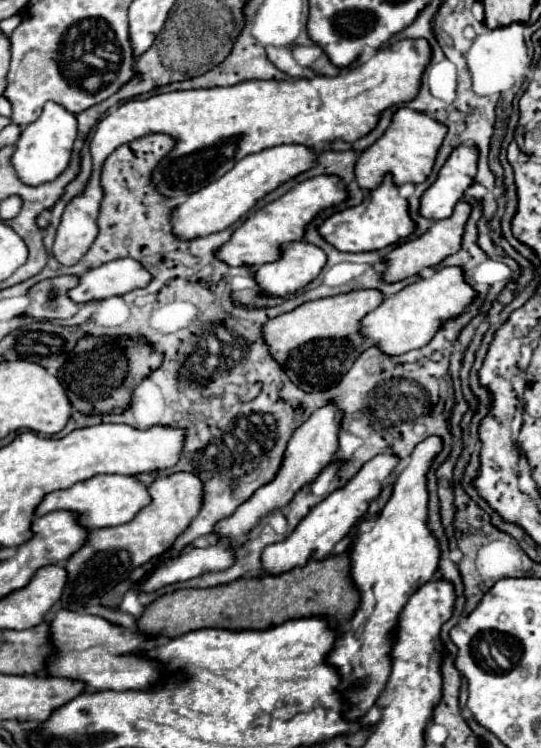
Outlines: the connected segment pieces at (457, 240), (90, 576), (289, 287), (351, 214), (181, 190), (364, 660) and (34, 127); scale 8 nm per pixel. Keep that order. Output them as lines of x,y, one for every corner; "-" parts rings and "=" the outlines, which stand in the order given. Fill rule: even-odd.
459,201
453,209
453,215
447,217
447,219
441,219
441,221
435,221
427,233
423,233
421,237
417,239
411,239
411,241
405,241
403,245
395,247
385,259
383,259
383,273
381,273
381,279
385,283
397,283
397,281
403,281
407,277
413,277
413,275
419,275
425,267
435,267
437,263
441,263
445,257
457,253
461,249
461,237
463,237
463,225
469,217
469,211
471,207
465,203
465,201
=
173,473
169,477
153,479
153,483
149,485
149,495
151,495
151,503
147,507
143,507
129,523
117,525
117,527
105,527
105,529
91,529
85,545
81,545
81,549
77,549
77,553
73,553
63,563
63,567
67,571
67,585
65,585
65,591
61,597
63,609
73,611
77,605
85,605
89,599
101,597
103,593
107,593
109,589
113,589
115,585
125,581
137,567
143,567
145,563
157,559
163,551
167,551
175,543
175,539
189,527
189,523
195,519
195,515
201,511
203,485
201,485
201,479
195,477
193,473
=
293,241
281,247
281,257
255,269
253,279
259,291
269,297
285,297
309,285
327,263
325,253
309,243
=
385,177
385,181
381,181
381,185
373,189
359,205
333,213
317,227
319,235
329,245
333,245
339,251
347,251
347,253
385,249
393,243
405,241
413,233
413,229
415,229
415,223
409,217
407,201
397,193
397,187
391,181
391,177
=
403,39
391,47
379,49
363,65
345,69
337,77
309,75
295,81
243,81
231,87
159,93
143,101
135,99
123,103
95,129
89,143
93,173
85,191
73,197
63,211
53,245
55,259
63,265
75,265
91,247
93,237
83,237
83,227
93,229
93,175
101,173
103,161
117,147
151,133
173,137
175,147
151,173
151,181
165,197
185,197
223,177
239,159
275,145
297,143
315,147
319,143
357,141
377,125
381,111
415,99
429,59
431,49
425,39
=
427,437
411,453
409,465
399,475
391,499
383,507
381,515
375,519
371,531
355,537
353,547
349,549
349,561
353,581
361,589
361,605
353,615
349,637
337,637
337,649
329,653
329,665
337,665
337,673
345,681
357,681
361,689
349,693
353,709
345,711
349,721
359,723
365,719
369,709
375,705
379,693
385,689
385,683
391,673
391,639
389,633
397,625
397,617
403,611
409,597
433,579
439,563
439,545
427,527
427,481
425,473
433,457
441,451
439,437
=
49,101
39,119
29,123
21,133
19,141
15,143
15,153
11,157
11,163
17,171
17,177
27,185
41,185
45,181
57,179
69,165
75,137
77,137
75,115
65,111
59,103

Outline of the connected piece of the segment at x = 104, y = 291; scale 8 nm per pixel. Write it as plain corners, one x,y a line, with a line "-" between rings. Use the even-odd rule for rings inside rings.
117,259
83,273
77,287
69,289
69,299
73,303
101,301
107,297
125,295
137,287
145,287
149,281
151,275
139,261

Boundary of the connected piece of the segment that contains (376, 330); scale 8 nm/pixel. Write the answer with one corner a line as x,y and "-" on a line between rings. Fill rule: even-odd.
443,267
431,277
419,279
387,297
375,311
361,319
359,333
365,341
375,343
385,355
401,355
427,345
441,323
459,315
475,297
477,293
465,283
459,267

